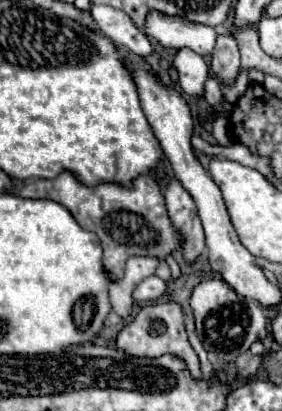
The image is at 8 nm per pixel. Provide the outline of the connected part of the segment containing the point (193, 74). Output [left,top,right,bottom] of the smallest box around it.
[172,47,210,95]

